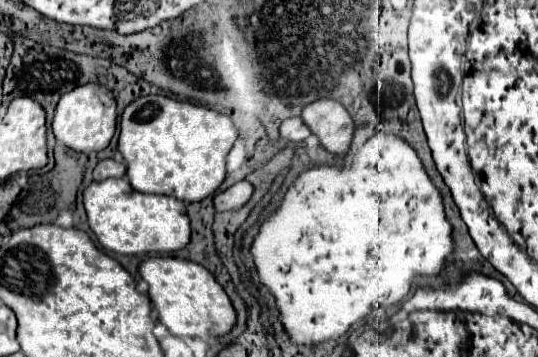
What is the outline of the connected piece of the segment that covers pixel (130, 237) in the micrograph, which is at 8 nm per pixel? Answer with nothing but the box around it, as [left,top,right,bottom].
[82,178,190,254]

